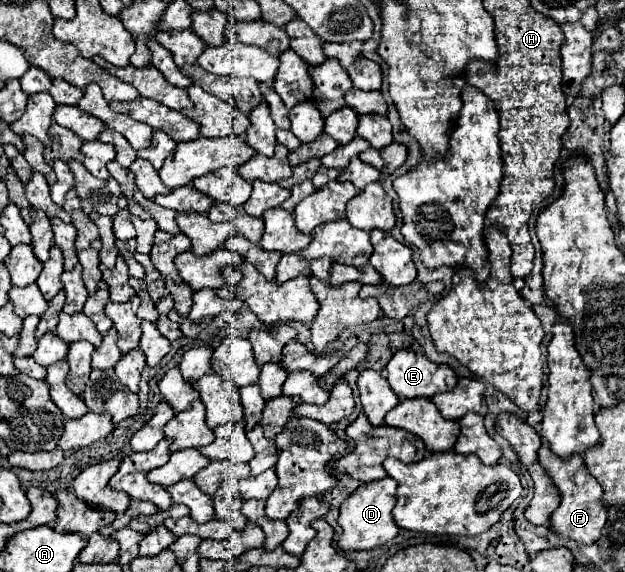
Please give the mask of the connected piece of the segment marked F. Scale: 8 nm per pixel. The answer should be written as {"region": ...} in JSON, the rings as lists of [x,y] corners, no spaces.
{"region":[[[544,443],[538,451],[538,461],[548,471],[554,485],[560,489],[560,497],[562,497],[560,507],[550,517],[552,531],[556,535],[564,535],[564,537],[574,539],[578,543],[598,541],[600,531],[602,531],[602,527],[606,523],[606,517],[608,517],[608,509],[602,503],[602,493],[604,491],[602,491],[600,483],[584,467],[582,455],[574,455],[572,459],[556,459],[556,455],[552,455],[552,449]]]}

